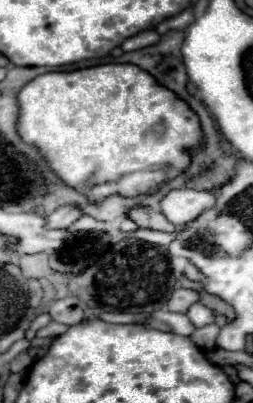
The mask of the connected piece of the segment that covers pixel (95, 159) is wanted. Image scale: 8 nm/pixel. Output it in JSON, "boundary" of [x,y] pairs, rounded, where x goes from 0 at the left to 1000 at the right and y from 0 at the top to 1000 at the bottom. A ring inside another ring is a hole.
{"boundary":[[[387,159],[285,176],[209,176],[142,189],[71,238],[79,342],[134,357],[190,412],[285,467],[395,501],[427,481],[538,486],[609,476],[648,447],[696,437],[751,407],[743,367],[798,347],[783,288],[656,218],[632,218],[585,179],[530,159]]]}

